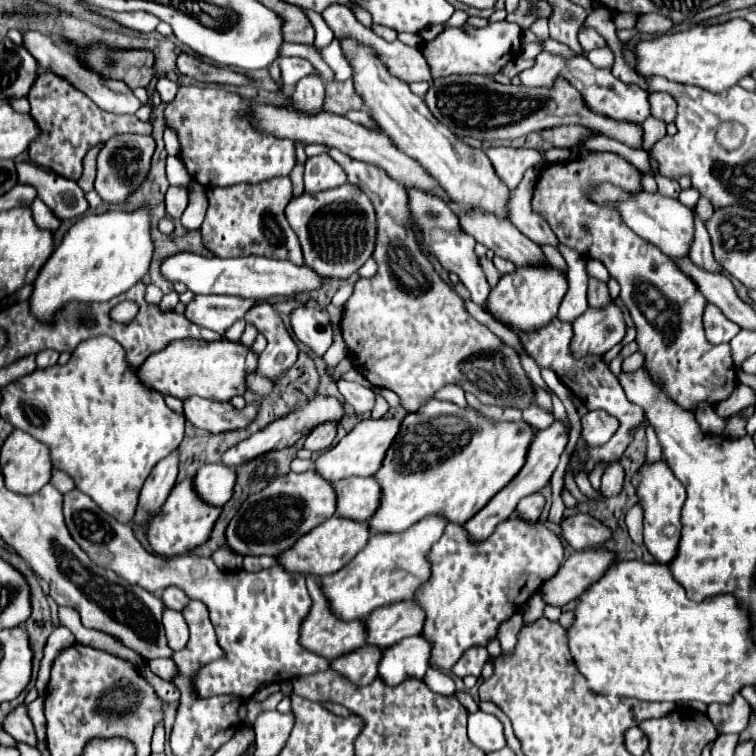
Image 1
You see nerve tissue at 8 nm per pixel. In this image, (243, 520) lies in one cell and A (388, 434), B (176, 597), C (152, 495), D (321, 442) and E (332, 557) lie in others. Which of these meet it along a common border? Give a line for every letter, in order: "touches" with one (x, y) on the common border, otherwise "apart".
A: touches (323, 476)
B: apart
C: apart
D: apart
E: touches (306, 534)

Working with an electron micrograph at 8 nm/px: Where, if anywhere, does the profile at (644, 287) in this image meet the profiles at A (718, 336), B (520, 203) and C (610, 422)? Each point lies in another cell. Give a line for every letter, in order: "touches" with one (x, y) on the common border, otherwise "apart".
A: touches (704, 332)
B: touches (540, 214)
C: apart

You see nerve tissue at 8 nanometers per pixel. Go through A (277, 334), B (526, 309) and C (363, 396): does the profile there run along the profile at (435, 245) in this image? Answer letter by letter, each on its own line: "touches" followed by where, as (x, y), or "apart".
A: apart
B: touches (488, 301)
C: apart

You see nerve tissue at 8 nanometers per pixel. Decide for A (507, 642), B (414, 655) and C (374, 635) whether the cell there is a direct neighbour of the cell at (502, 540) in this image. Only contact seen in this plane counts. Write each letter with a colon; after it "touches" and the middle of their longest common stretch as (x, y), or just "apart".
A: touches (504, 622)
B: touches (431, 649)
C: touches (424, 611)

